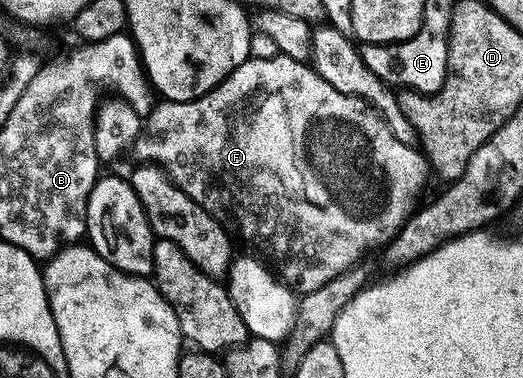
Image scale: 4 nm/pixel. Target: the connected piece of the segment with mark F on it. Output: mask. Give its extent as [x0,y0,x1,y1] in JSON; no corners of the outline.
[134,55,430,293]

